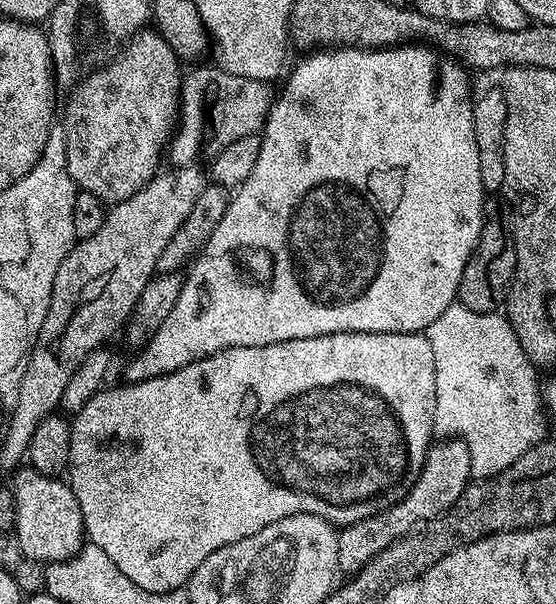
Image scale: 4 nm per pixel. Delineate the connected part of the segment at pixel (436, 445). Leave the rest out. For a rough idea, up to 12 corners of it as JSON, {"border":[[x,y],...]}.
{"border":[[458,437],[432,442],[401,501],[339,531],[354,577],[377,553],[444,515],[472,482]]}

